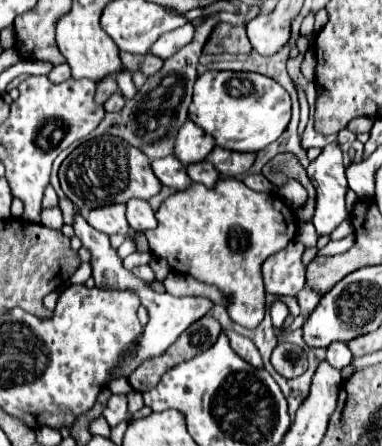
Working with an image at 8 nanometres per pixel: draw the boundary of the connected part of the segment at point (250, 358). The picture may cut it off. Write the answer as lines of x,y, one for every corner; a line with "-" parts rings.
223,330
223,332
227,334
227,338
229,338
229,342
231,342
231,348
233,348
245,362
249,362
249,364
255,366
255,368
261,368
261,366
263,366
261,356
259,356
259,350
257,350
257,346
255,346
249,338
245,338
245,336
241,336
241,334
233,332
233,330

